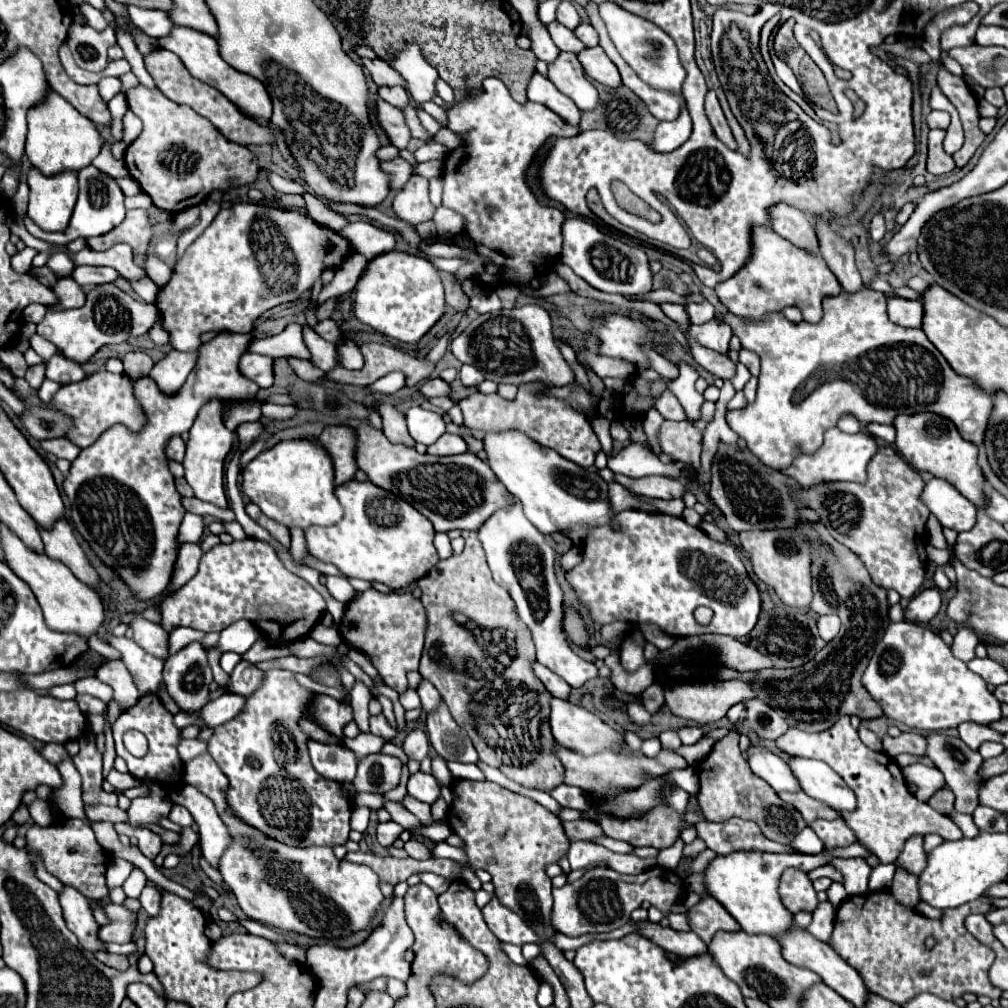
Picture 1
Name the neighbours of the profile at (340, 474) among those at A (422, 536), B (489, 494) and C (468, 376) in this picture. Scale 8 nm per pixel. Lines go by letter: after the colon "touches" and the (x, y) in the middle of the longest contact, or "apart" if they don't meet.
A: touches (344, 482)
B: touches (355, 449)
C: apart

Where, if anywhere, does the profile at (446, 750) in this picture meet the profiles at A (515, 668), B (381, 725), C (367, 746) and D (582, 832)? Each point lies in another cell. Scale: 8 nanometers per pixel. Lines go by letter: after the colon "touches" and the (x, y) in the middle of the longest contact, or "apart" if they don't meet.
A: touches (463, 728)
B: apart
C: apart
D: apart

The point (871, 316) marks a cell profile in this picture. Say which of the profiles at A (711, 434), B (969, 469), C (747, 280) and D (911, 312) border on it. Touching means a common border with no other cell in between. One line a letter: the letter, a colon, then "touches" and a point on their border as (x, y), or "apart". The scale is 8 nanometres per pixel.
A: touches (730, 426)
B: touches (943, 416)
C: touches (752, 321)
D: touches (894, 322)

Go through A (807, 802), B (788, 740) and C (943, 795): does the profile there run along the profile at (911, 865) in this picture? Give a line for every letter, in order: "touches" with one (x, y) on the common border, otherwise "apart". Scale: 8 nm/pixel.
A: apart
B: touches (904, 845)
C: apart

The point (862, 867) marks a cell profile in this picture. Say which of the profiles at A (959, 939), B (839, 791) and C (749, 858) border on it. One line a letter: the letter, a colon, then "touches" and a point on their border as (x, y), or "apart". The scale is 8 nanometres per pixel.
A: touches (858, 894)
B: apart
C: touches (846, 858)

